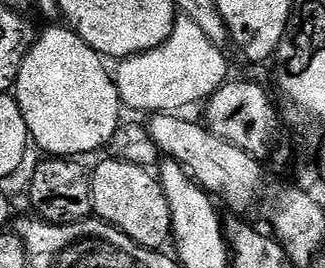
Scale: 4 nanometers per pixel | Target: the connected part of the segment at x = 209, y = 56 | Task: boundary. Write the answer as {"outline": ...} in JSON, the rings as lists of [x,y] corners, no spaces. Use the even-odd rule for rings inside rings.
{"outline":[[[179,16],[174,29],[160,47],[147,53],[138,53],[117,62],[116,84],[118,98],[127,110],[186,111],[189,105],[205,102],[221,85],[226,84],[226,57],[219,46],[192,19]]]}

